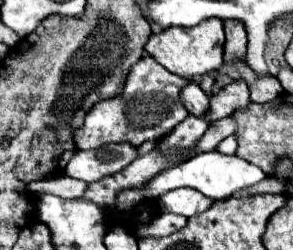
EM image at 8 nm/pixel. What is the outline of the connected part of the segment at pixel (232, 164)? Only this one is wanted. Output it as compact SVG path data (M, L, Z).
M206 152L206 154L198 154L194 156L192 160L180 164L180 166L174 166L170 168L168 172L162 172L162 176L156 176L158 180L152 180L148 186L144 186L142 190L134 192L134 190L128 190L120 196L120 208L130 208L132 204L140 202L140 198L148 198L148 196L162 196L164 192L168 190L174 190L174 188L180 188L180 186L190 186L190 188L196 188L200 190L204 196L210 196L212 200L224 200L224 198L230 198L236 190L242 190L246 186L254 186L256 182L260 182L262 178L266 178L266 174L246 162L246 160L240 160L238 156L224 156L220 152Z

